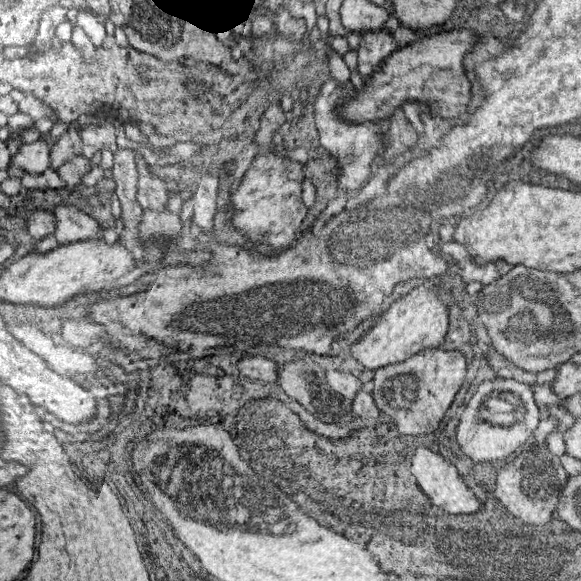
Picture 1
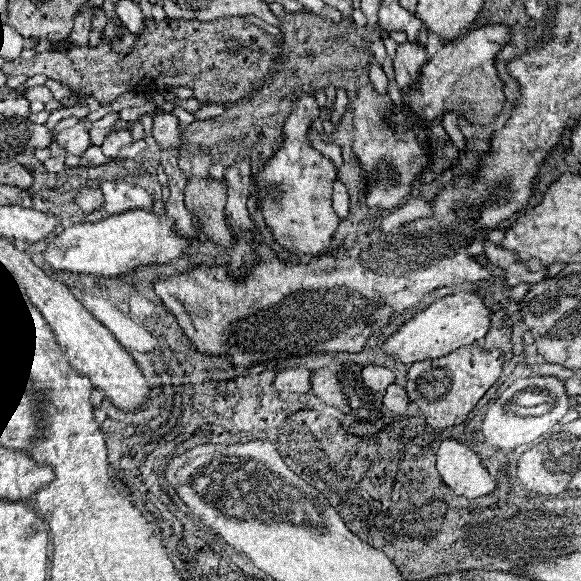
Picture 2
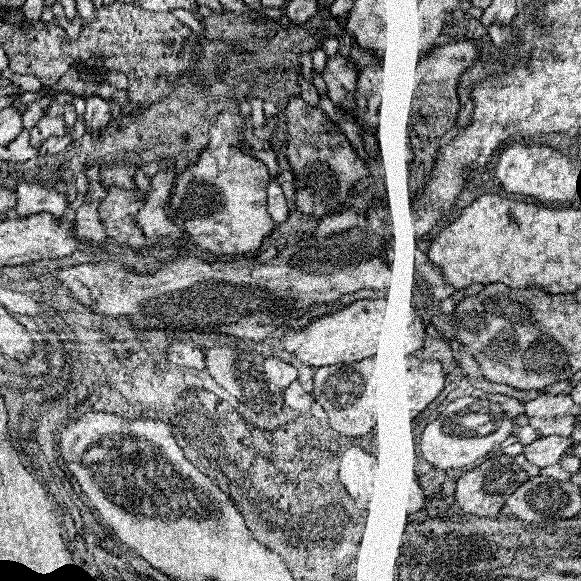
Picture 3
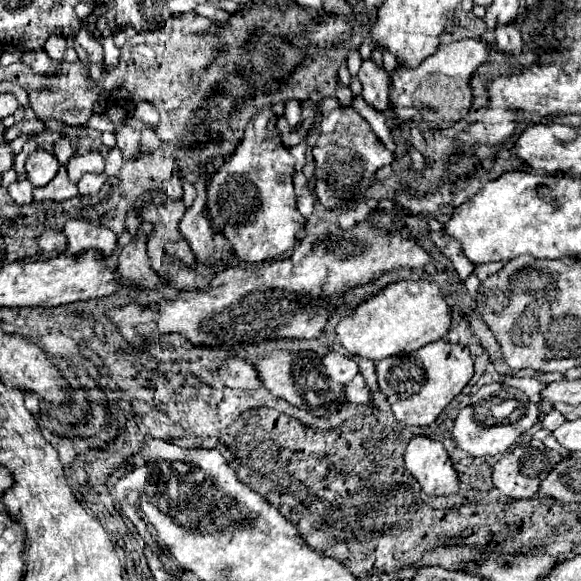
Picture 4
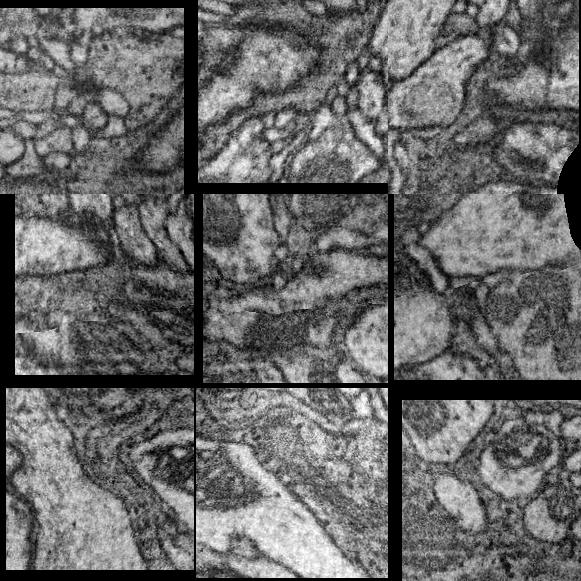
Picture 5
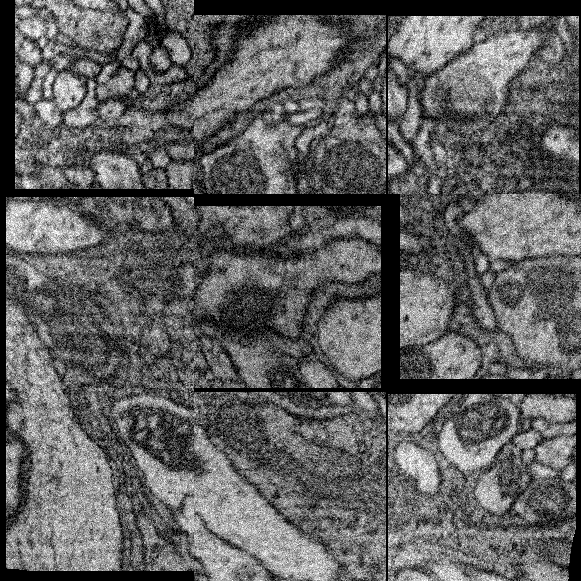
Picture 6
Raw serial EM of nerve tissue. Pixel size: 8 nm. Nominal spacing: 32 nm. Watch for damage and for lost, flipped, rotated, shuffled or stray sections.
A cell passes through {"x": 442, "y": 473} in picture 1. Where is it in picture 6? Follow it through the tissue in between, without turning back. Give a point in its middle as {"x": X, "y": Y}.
{"x": 420, "y": 463}

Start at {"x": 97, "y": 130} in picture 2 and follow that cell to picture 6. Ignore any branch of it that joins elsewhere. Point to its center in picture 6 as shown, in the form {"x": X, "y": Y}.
{"x": 87, "y": 69}

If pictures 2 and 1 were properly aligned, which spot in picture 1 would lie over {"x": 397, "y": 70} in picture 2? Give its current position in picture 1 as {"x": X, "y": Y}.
{"x": 361, "y": 65}

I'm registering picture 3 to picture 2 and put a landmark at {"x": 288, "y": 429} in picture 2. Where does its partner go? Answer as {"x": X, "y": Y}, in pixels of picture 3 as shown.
{"x": 185, "y": 410}

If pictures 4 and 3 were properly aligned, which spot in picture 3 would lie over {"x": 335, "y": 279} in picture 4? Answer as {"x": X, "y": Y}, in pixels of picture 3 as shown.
{"x": 295, "y": 288}

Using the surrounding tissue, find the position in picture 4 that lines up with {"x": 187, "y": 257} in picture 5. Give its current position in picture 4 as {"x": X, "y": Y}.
{"x": 197, "y": 254}

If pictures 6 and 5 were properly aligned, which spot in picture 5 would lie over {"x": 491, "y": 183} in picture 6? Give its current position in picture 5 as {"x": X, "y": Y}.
{"x": 451, "y": 181}

